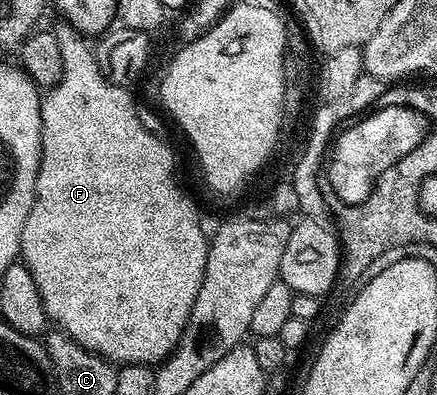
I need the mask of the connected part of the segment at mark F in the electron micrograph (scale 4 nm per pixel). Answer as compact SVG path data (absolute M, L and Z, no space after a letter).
M59 21L59 24L54 24L53 30L61 45L65 73L58 85L50 88L41 99L41 159L35 182L33 209L29 209L29 217L25 217L25 229L21 229L21 262L29 269L29 273L33 273L33 281L37 281L37 289L41 293L48 320L53 321L58 330L66 331L69 337L73 337L77 345L116 365L158 365L179 344L181 333L191 316L193 301L197 301L197 293L205 277L209 235L208 232L203 232L203 223L199 220L199 211L195 208L194 201L179 188L179 183L175 180L174 153L143 124L143 119L127 92L128 88L110 83L103 76L99 63L95 60L92 44L81 37L77 29L73 29L65 21Z

